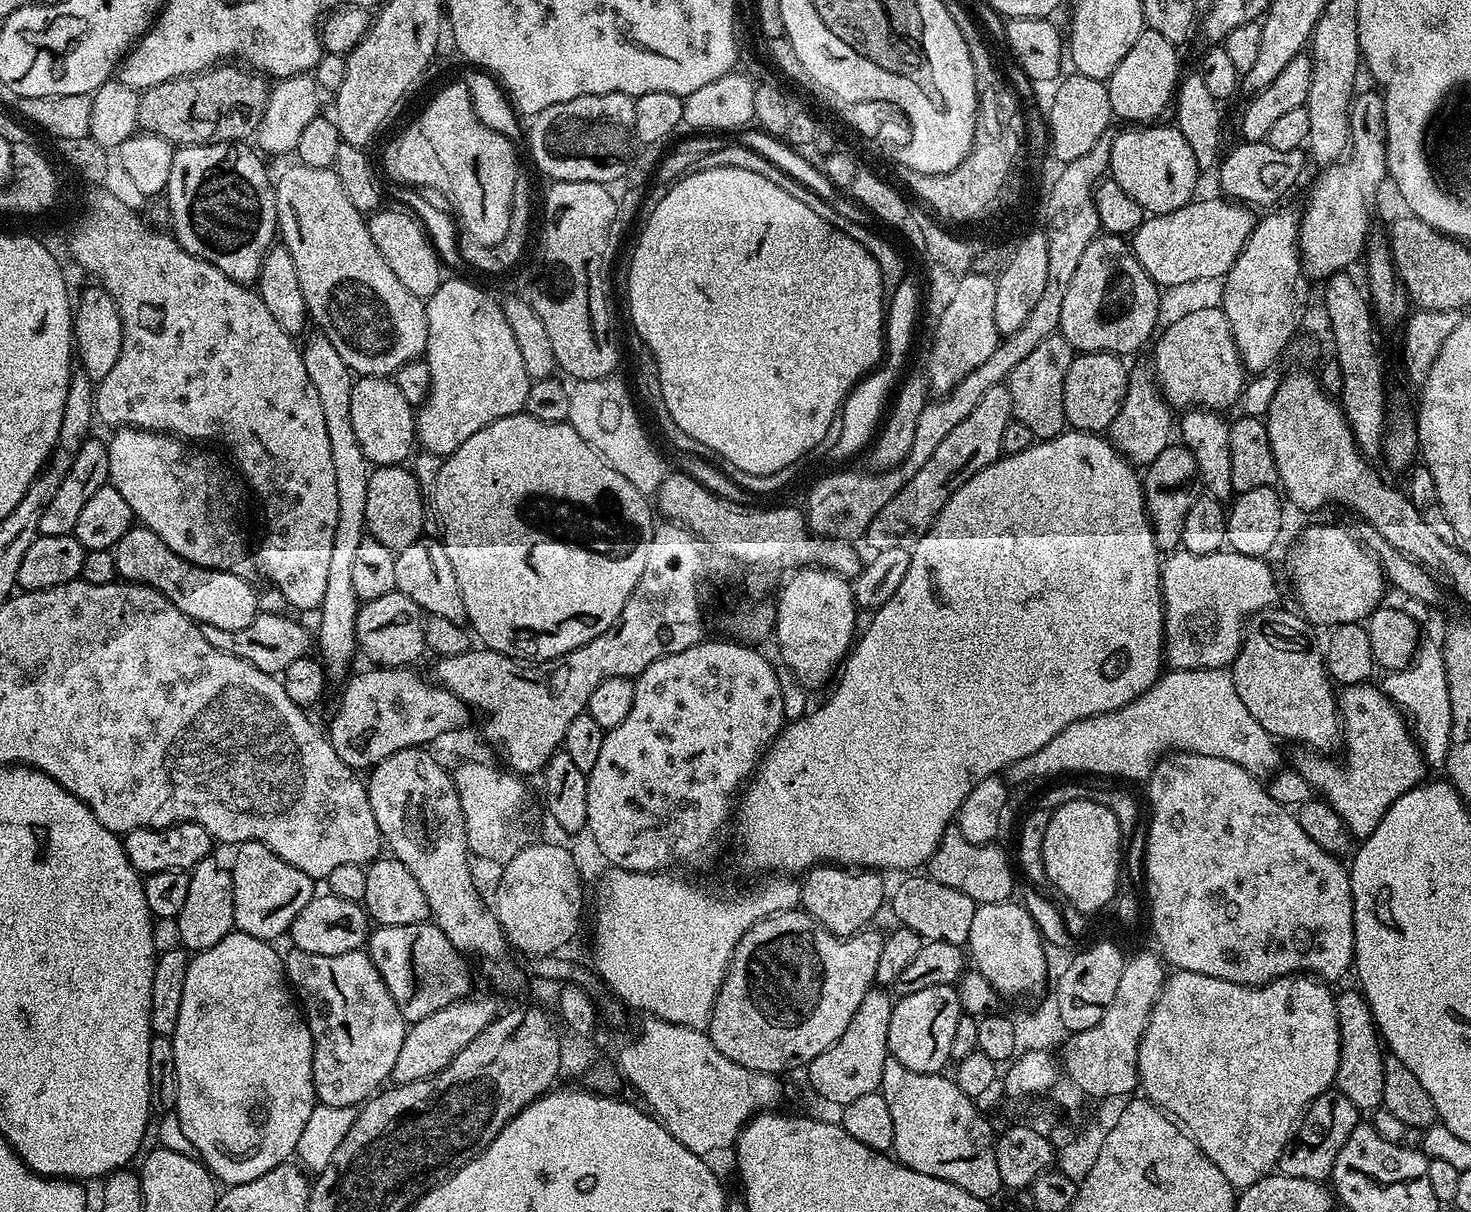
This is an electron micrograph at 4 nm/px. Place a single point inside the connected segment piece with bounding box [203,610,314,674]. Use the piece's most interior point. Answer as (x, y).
(271, 642)

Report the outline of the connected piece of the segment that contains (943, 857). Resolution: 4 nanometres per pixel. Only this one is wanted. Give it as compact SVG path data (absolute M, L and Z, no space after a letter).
M949 826L944 832L942 842L934 850L932 857L928 859L926 865L927 875L931 876L934 882L942 882L942 886L950 886L954 890L962 890L962 894L966 894L971 900L975 900L977 905L1005 903L1011 897L1008 895L1012 892L1012 868L1014 872L1014 864L1010 856L1010 861L1008 861L1007 854L996 847L995 843L975 844L974 842L966 842L966 838L962 838L959 828Z

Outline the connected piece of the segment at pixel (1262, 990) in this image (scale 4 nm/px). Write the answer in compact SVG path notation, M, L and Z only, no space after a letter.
M1173 971L1164 981L1160 997L1152 1007L1152 1016L1148 1019L1148 1028L1140 1039L1136 1069L1140 1075L1138 1088L1150 1103L1168 1113L1185 1132L1196 1141L1206 1158L1226 1174L1232 1187L1237 1190L1248 1188L1273 1171L1280 1163L1280 1155L1288 1145L1288 1140L1300 1123L1304 1111L1317 1100L1322 1093L1329 1091L1336 1083L1338 1058L1340 1057L1340 1027L1338 1026L1338 1010L1336 996L1325 981L1311 974L1293 974L1281 976L1263 986L1245 986L1234 980L1210 978L1206 974Z

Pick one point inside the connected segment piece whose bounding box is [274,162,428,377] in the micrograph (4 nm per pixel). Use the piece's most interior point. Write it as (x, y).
(375, 323)

